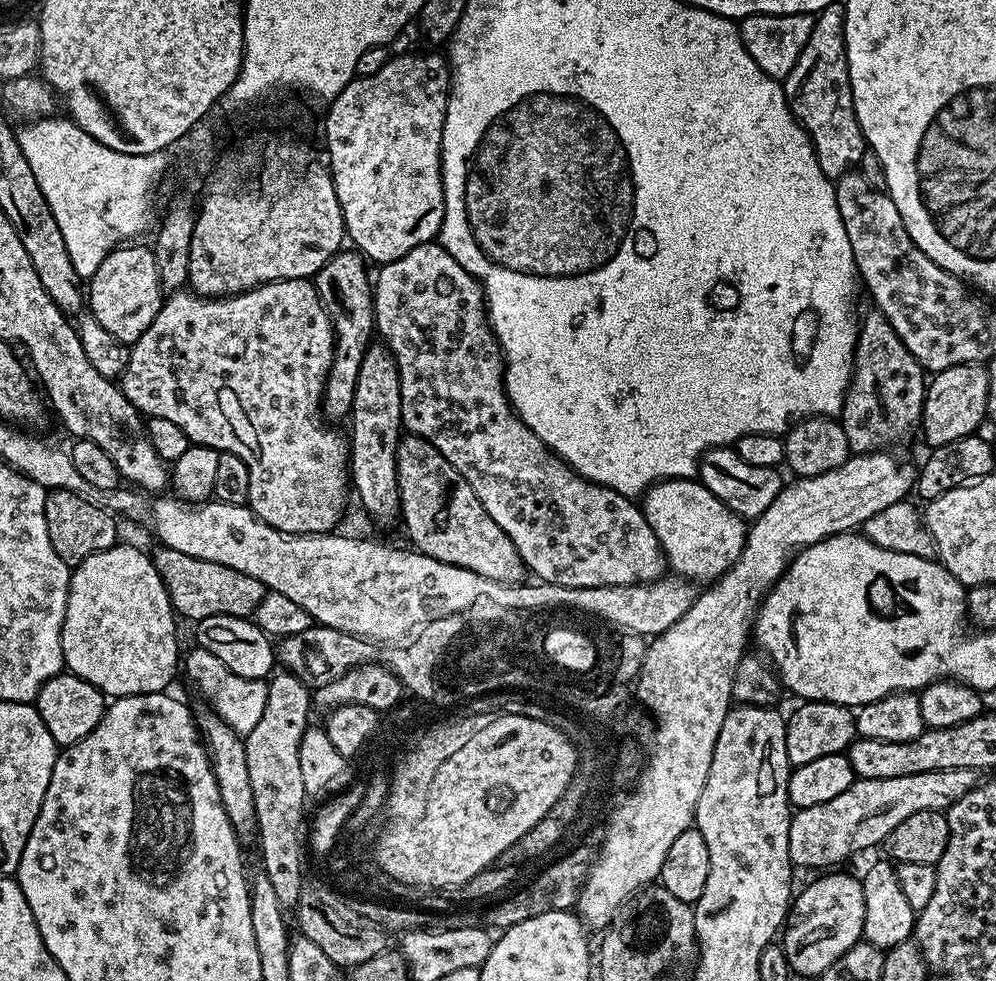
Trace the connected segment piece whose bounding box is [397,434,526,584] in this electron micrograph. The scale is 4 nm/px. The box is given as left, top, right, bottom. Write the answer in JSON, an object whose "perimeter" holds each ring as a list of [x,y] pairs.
{"perimeter":[[[401,435],[397,446],[397,480],[402,525],[404,524],[405,530],[408,531],[408,536],[412,539],[411,547],[415,551],[438,562],[465,568],[474,574],[482,574],[482,578],[490,578],[494,582],[519,584],[525,579],[526,569],[514,542],[510,542],[502,526],[498,526],[498,522],[494,522],[494,518],[486,514],[470,482],[466,482],[466,478],[462,478],[462,474],[458,474],[458,470],[454,470],[454,466],[450,466],[450,462],[446,462],[446,458],[442,458],[442,454],[434,450],[434,446],[430,446],[430,442],[420,436]]]}

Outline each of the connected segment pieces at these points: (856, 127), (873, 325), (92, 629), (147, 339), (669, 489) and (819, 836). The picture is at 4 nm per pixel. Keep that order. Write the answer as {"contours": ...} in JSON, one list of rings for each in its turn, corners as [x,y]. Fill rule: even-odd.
{"contours":[[[[834,2],[815,13],[814,30],[810,39],[802,46],[794,70],[782,81],[784,95],[788,97],[788,108],[794,118],[808,131],[808,137],[822,166],[822,174],[837,181],[859,165],[866,151],[864,135],[854,110],[854,98],[848,73],[846,42],[844,41],[844,6]]],[[[869,310],[858,324],[856,334],[856,353],[852,355],[852,379],[848,382],[848,392],[844,395],[844,409],[838,417],[842,430],[846,430],[846,438],[848,439],[849,453],[859,454],[861,452],[879,452],[881,450],[891,449],[891,444],[900,444],[903,440],[908,440],[912,436],[912,431],[919,429],[922,424],[924,415],[924,394],[926,391],[926,373],[924,368],[916,361],[914,354],[910,354],[910,350],[906,350],[906,346],[902,342],[902,338],[898,338],[898,334],[894,334],[894,326],[890,326],[890,322],[881,312]]],[[[117,542],[114,547],[90,554],[71,569],[66,618],[62,622],[62,654],[64,666],[73,676],[90,682],[105,697],[137,696],[163,692],[178,676],[182,647],[176,641],[178,617],[166,594],[166,586],[154,566],[151,555],[132,544]]],[[[275,280],[269,284],[259,284],[248,292],[239,292],[236,296],[223,298],[205,298],[191,290],[176,290],[172,296],[163,301],[150,326],[128,350],[128,361],[123,376],[119,377],[118,386],[145,417],[166,418],[175,422],[182,429],[182,434],[193,445],[202,448],[213,448],[215,452],[238,454],[242,462],[246,462],[246,470],[250,470],[250,490],[248,491],[247,507],[262,522],[274,526],[274,530],[289,532],[295,536],[318,536],[332,534],[337,531],[336,523],[344,516],[344,507],[350,495],[349,475],[349,441],[339,436],[332,427],[322,419],[322,397],[324,383],[330,370],[330,362],[336,349],[336,331],[332,329],[332,320],[328,311],[316,293],[315,283],[306,280]]],[[[699,479],[661,480],[642,497],[642,511],[664,551],[667,567],[685,581],[715,582],[742,554],[746,521],[734,514]]],[[[975,768],[934,770],[926,774],[906,774],[906,778],[855,779],[838,798],[793,811],[790,822],[790,858],[797,869],[828,870],[840,866],[855,852],[864,852],[875,844],[883,845],[898,822],[918,814],[918,810],[944,812],[978,783]]]]}

